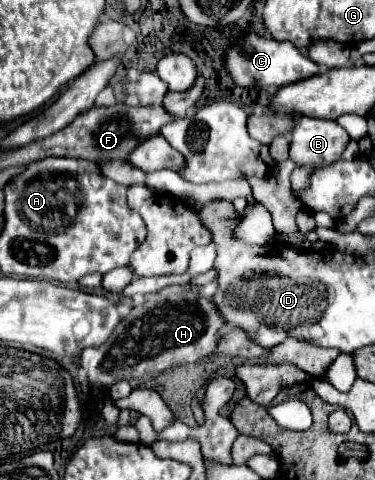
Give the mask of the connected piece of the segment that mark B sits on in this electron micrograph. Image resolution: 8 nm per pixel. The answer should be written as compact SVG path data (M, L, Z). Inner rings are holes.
M311 117L295 119L297 125L291 133L289 149L289 157L295 161L295 165L317 171L341 161L341 155L351 137L337 121Z

